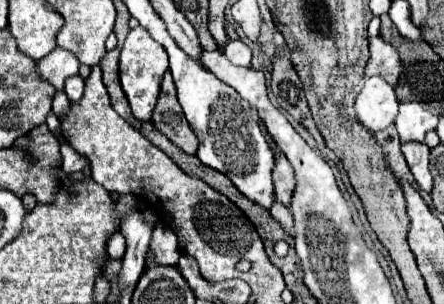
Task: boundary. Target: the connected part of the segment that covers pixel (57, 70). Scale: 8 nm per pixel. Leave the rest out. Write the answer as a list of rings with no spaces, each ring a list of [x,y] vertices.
[[[56,47],[52,53],[48,53],[48,57],[36,61],[38,75],[50,85],[54,85],[56,91],[64,91],[66,79],[78,75],[78,67],[80,67],[78,59],[62,47]]]

